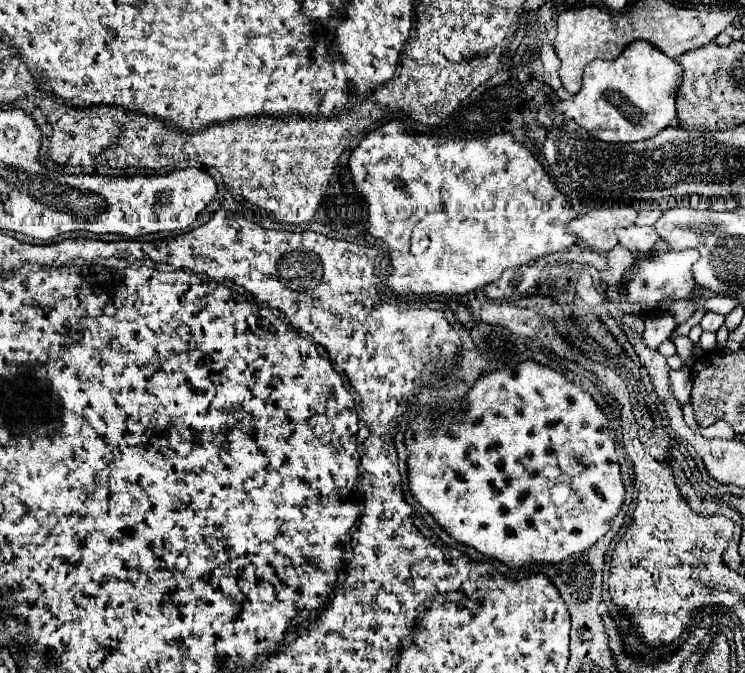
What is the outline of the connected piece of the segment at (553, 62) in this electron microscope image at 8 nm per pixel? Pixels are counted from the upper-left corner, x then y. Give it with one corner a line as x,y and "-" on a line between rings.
546,42
540,50
540,60
544,64
544,82
548,86
552,86
554,90
560,90
560,78
558,78
558,68
560,68
560,60
554,52
554,46
550,42

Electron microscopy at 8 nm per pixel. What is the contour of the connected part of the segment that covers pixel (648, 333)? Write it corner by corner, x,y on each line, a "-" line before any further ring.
656,312
646,318
646,330
642,334
642,340
644,344
648,344
648,348
658,348
674,328
676,328
676,322
672,314

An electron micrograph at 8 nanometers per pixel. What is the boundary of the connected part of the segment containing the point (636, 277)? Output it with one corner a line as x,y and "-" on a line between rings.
680,250
680,252
666,252
666,254
650,254
642,258
632,274
632,280
620,280
618,294
626,298
630,306
640,304
646,312
654,312
664,300
692,300
692,292
696,292
698,284
692,276
692,266
700,256
696,250

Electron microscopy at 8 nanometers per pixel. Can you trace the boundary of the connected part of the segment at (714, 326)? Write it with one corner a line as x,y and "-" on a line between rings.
706,312
702,318
702,330
704,332
716,332
724,324
724,316
716,312

